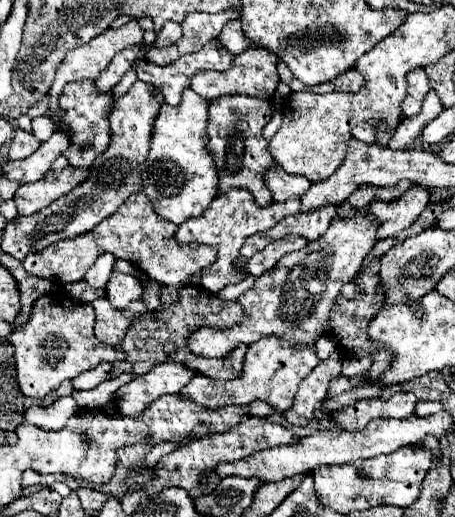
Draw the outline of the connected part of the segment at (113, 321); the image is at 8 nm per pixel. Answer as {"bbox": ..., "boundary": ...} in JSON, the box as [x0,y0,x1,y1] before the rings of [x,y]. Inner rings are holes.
{"bbox":[92,297,150,347],"boundary":[[[106,297],[92,301],[92,307],[96,313],[94,335],[98,341],[102,341],[110,347],[116,347],[122,343],[122,339],[128,331],[128,325],[132,325],[132,317],[136,317],[136,313],[150,311],[144,305],[144,301],[138,301],[136,305],[130,305],[126,311],[120,311],[120,309],[114,309]]]}

